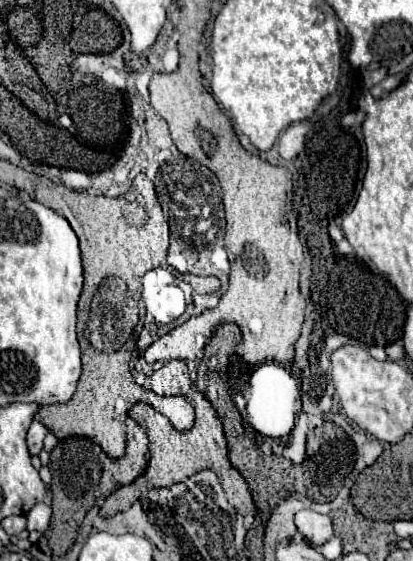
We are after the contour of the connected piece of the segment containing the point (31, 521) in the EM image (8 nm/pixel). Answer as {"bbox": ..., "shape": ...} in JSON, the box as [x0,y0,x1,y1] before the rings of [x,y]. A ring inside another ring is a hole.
{"bbox":[26,503,50,533],"shape":[[[38,503],[36,507],[32,507],[32,511],[28,511],[26,517],[26,529],[28,531],[38,531],[38,533],[46,533],[48,523],[50,523],[50,505],[48,503]]]}

